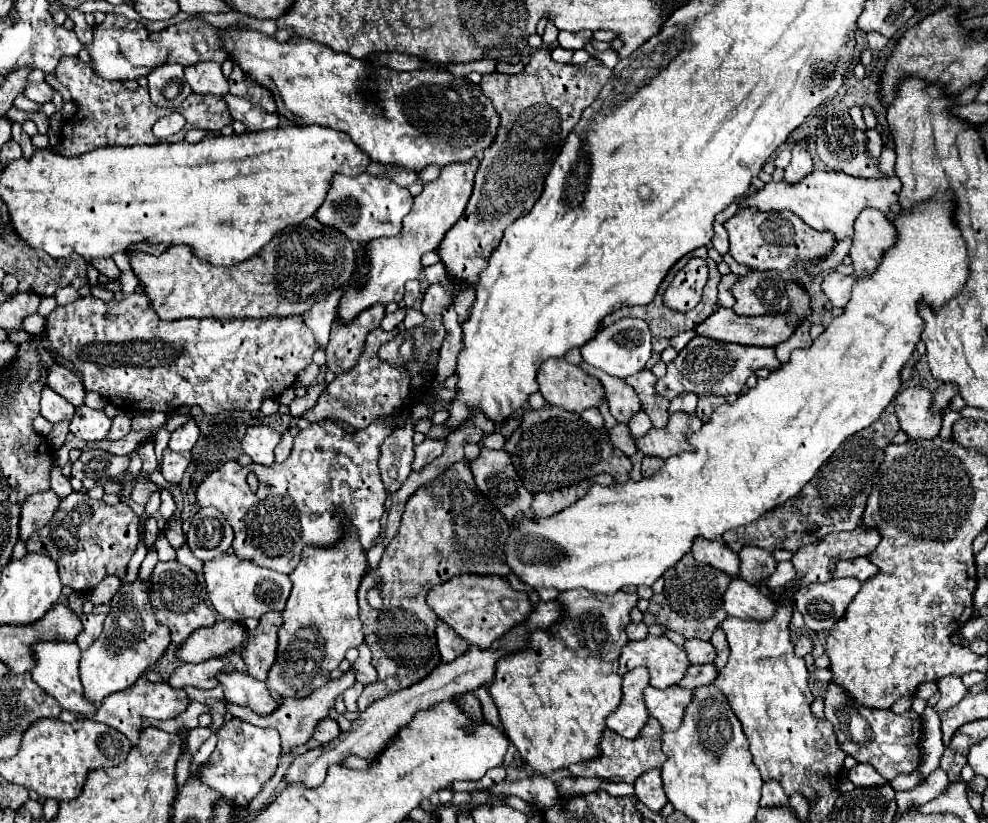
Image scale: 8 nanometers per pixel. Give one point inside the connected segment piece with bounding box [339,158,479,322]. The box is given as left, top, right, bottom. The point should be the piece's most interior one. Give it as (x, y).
(392, 261)

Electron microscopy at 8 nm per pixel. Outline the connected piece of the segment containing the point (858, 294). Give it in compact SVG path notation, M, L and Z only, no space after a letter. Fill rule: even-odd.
M937 194L935 200L929 200L927 204L921 204L919 208L911 210L909 214L901 216L897 222L893 222L893 226L897 228L899 236L893 248L889 248L889 252L885 252L879 268L875 274L859 278L853 286L853 296L849 300L849 304L845 306L845 312L837 318L833 318L833 322L827 326L827 330L813 342L811 348L807 350L795 350L791 354L789 364L783 364L779 370L771 372L767 378L759 378L757 386L751 388L749 392L741 394L733 404L723 404L721 408L717 408L713 412L713 416L709 418L709 422L703 424L703 428L693 434L689 438L689 444L693 446L693 452L683 452L677 456L671 456L665 460L663 468L659 472L655 472L649 480L641 478L639 482L635 480L627 480L625 484L617 484L613 482L611 486L601 486L601 484L593 484L589 488L589 492L577 500L575 504L571 504L569 508L565 508L561 514L555 514L551 518L527 518L521 516L521 520L513 522L513 534L507 536L505 540L505 548L503 548L503 562L511 568L511 572L527 586L531 586L533 590L537 588L555 588L559 592L563 590L573 590L573 588L585 588L591 592L599 592L599 594L613 594L617 590L621 590L623 586L651 586L657 578L663 576L663 572L667 568L671 568L673 564L677 564L693 546L693 540L697 536L707 538L707 540L719 540L723 532L745 526L757 518L761 518L765 512L773 510L775 506L781 506L783 502L787 502L789 498L797 496L801 492L801 488L817 474L817 470L821 468L821 464L855 432L871 426L881 412L889 406L889 402L895 398L895 394L901 388L901 378L899 372L905 366L905 362L911 358L915 344L921 340L921 328L923 328L923 320L917 314L917 300L925 300L929 306L933 308L941 308L947 300L959 296L959 292L965 286L965 280L969 278L969 258L965 252L965 240L961 238L959 228L953 222L953 196L951 194Z

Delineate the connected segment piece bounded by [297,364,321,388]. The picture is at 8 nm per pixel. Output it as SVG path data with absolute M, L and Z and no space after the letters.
M311 364L309 368L305 368L305 370L297 376L297 378L299 378L299 380L297 380L297 386L305 386L305 388L307 388L309 384L313 384L313 382L317 380L319 372L321 372L319 366L317 366L317 364Z

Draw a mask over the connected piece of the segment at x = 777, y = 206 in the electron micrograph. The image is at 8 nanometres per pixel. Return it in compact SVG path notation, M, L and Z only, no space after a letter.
M815 170L809 176L805 176L797 184L787 182L769 182L763 190L751 194L747 200L743 200L739 206L749 206L755 210L791 210L797 214L805 224L817 230L829 230L837 240L853 238L853 222L865 208L877 208L883 214L889 214L891 204L897 202L897 192L901 190L901 182L897 178L887 180L865 180L865 178L853 178L841 172L823 172Z

